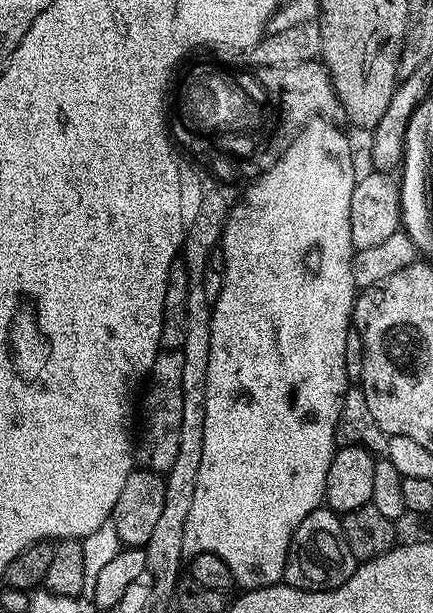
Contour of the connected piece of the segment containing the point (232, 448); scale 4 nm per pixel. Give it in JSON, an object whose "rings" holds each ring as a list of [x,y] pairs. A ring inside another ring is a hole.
{"rings":[[[311,118],[303,125],[299,136],[292,144],[288,143],[284,147],[280,158],[266,172],[260,173],[258,177],[252,179],[247,184],[247,193],[240,198],[239,204],[232,203],[227,213],[227,221],[223,224],[223,234],[221,237],[221,255],[223,257],[223,285],[221,286],[221,294],[214,300],[211,309],[211,341],[209,342],[209,366],[207,367],[207,385],[205,386],[205,422],[203,423],[203,449],[201,450],[201,462],[197,470],[197,482],[193,490],[193,506],[189,506],[189,514],[185,518],[185,534],[183,535],[183,551],[188,557],[196,556],[202,552],[209,554],[217,554],[217,558],[221,558],[221,562],[225,562],[225,566],[229,566],[229,570],[233,574],[236,585],[242,586],[244,589],[267,588],[271,584],[278,584],[283,579],[283,571],[285,570],[285,562],[287,561],[287,551],[291,545],[293,534],[297,530],[297,526],[301,526],[303,519],[307,517],[313,510],[317,510],[324,503],[323,495],[325,494],[325,478],[329,474],[329,462],[335,456],[337,451],[337,441],[335,438],[335,428],[339,424],[339,415],[341,414],[341,406],[343,405],[343,396],[347,393],[349,387],[346,380],[345,372],[345,338],[353,324],[353,313],[355,311],[355,298],[357,289],[353,282],[353,272],[351,270],[351,257],[353,249],[351,247],[351,235],[349,234],[349,198],[355,189],[355,180],[351,174],[351,152],[352,141],[347,141],[337,129],[331,125],[332,121],[327,118]]]}

